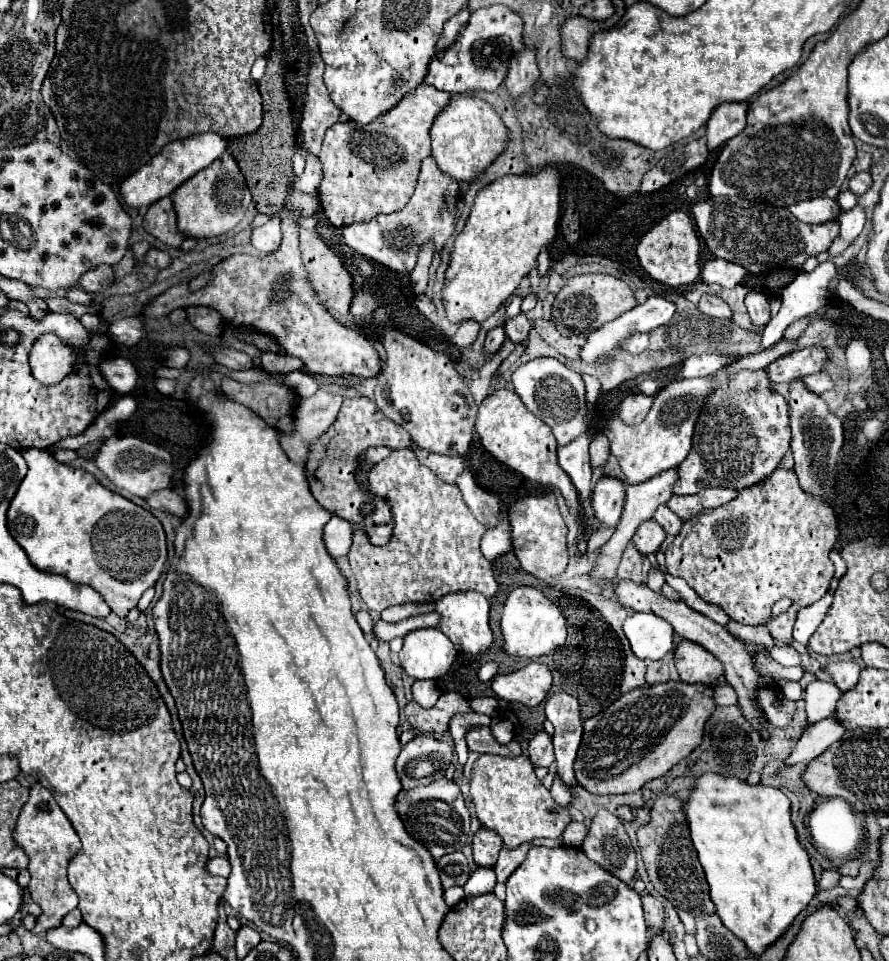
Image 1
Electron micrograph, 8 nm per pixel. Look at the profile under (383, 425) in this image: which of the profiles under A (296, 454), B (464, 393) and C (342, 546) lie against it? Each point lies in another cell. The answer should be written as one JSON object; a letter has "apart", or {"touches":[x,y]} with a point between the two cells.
{"A":{"touches":[323,433]},"B":{"touches":[393,421]},"C":{"touches":[344,519]}}

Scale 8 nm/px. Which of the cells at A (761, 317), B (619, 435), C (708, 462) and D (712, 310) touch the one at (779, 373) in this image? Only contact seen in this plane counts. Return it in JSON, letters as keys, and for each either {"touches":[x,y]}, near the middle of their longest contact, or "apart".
{"A":"apart","B":{"touches":[779,357]},"C":{"touches":[767,377]},"D":"apart"}

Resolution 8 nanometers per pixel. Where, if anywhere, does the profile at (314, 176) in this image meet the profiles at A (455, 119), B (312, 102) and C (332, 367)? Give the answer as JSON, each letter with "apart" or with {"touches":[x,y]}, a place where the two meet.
{"A":"apart","B":{"touches":[307,149]},"C":{"touches":[298,191]}}

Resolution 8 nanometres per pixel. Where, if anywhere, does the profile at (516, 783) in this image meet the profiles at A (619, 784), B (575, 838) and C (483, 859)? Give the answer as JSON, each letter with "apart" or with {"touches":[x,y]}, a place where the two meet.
{"A":"apart","B":{"touches":[564,828]},"C":{"touches":[495,832]}}

